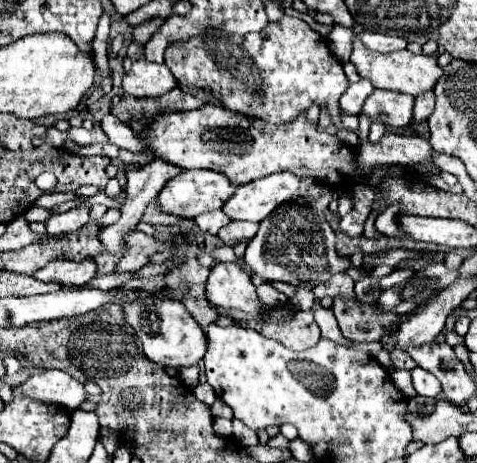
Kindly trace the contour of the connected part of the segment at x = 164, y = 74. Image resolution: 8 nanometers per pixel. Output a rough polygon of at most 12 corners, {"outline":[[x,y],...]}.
{"outline":[[134,61],[122,81],[136,97],[158,97],[178,83],[166,65]]}

